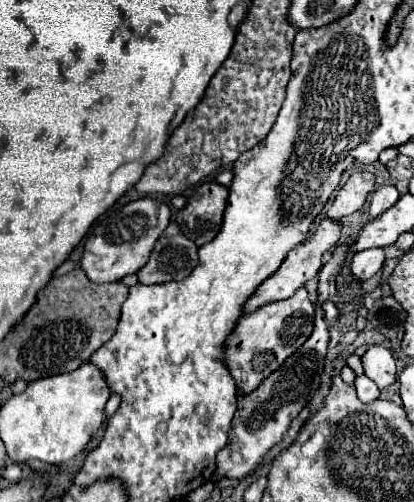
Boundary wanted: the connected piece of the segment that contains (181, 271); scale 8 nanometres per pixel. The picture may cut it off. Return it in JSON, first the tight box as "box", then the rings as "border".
{"box":[136,217,198,285],"border":[[[172,217],[168,229],[162,233],[162,239],[158,239],[158,243],[154,245],[150,261],[136,275],[138,275],[140,283],[146,283],[146,285],[166,283],[166,281],[182,281],[182,279],[186,279],[192,273],[192,269],[196,265],[198,265],[198,247],[196,247],[196,243],[186,239],[186,235],[182,235],[178,223]]]}

